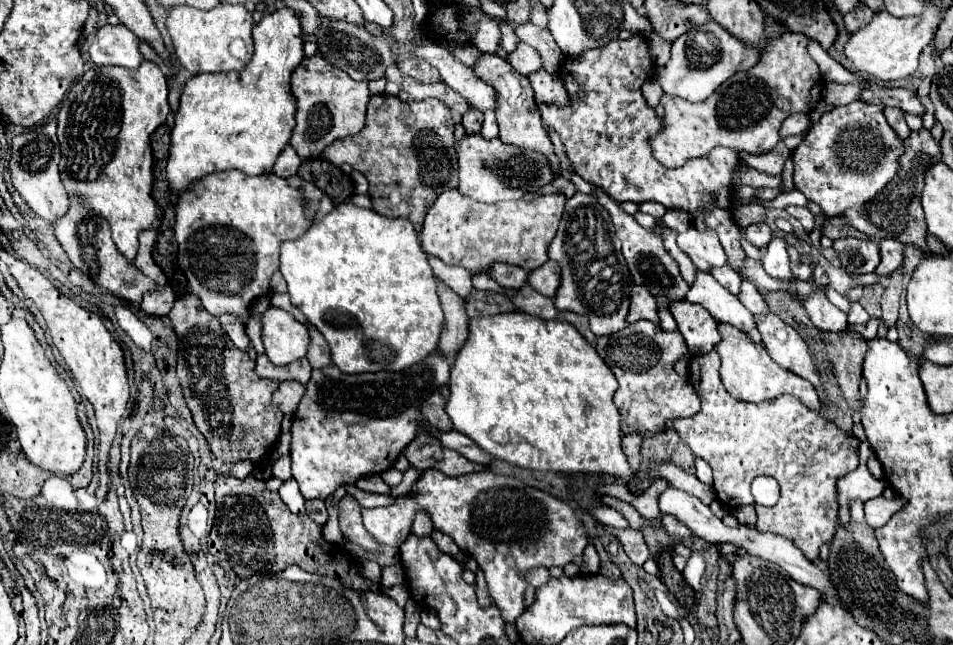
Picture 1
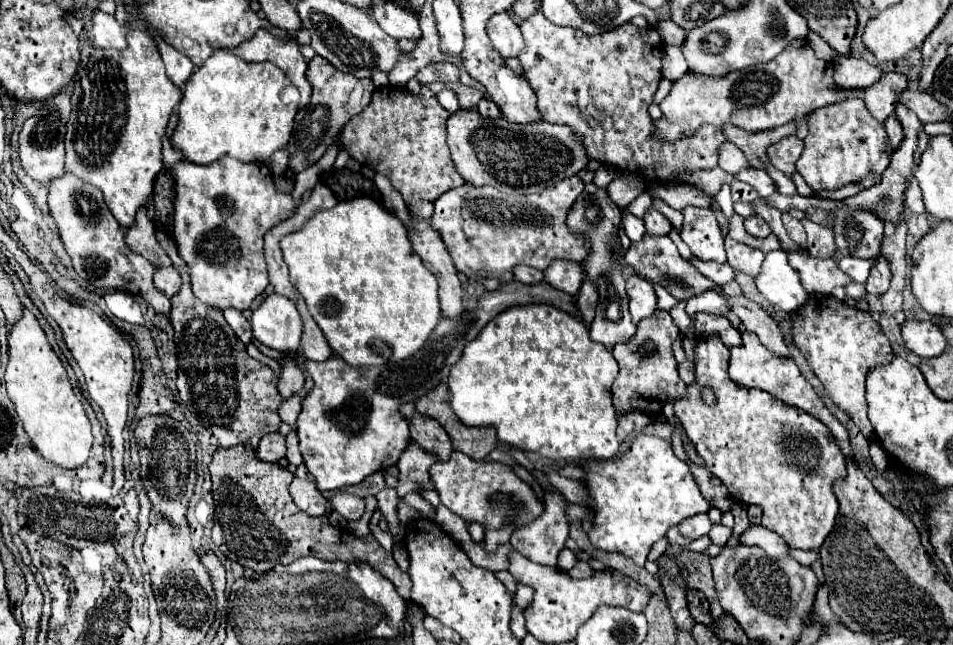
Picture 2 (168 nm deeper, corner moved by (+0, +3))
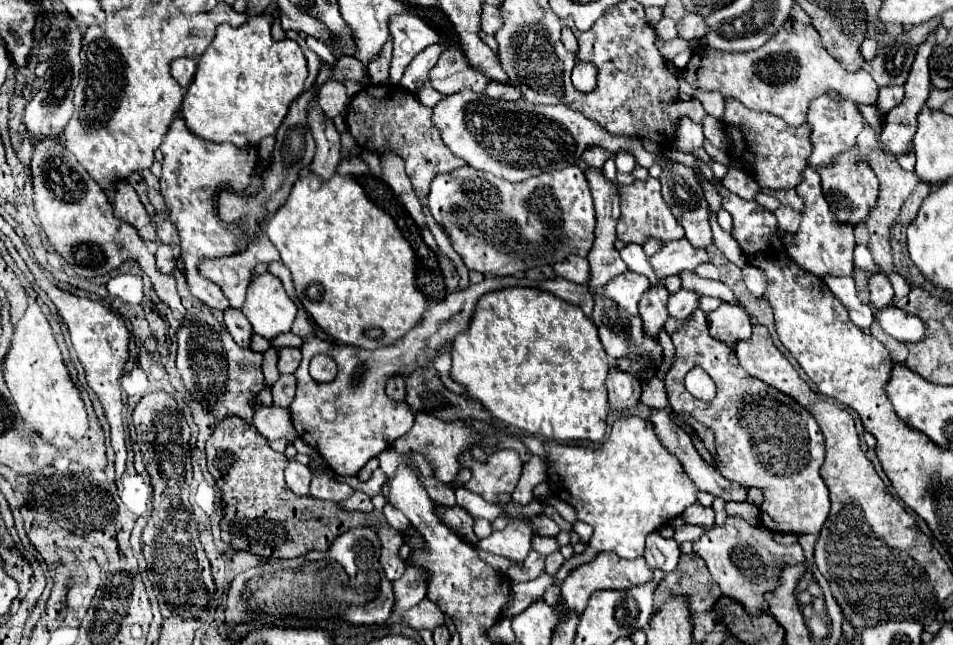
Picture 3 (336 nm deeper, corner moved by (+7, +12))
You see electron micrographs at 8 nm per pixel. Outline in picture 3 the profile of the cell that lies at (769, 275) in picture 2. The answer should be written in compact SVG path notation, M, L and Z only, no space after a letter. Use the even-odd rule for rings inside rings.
M749 264L743 268L743 282L747 284L747 288L755 296L761 296L765 292L765 288L767 288L767 280L765 280L763 272L759 268L755 268L755 266L749 266Z

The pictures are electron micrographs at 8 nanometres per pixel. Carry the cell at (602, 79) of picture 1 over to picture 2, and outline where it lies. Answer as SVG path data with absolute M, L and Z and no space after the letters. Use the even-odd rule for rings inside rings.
M534 13L520 23L520 31L526 39L526 51L518 59L524 67L526 81L538 97L538 109L542 113L542 119L548 123L568 125L572 133L582 141L588 159L596 159L602 165L614 167L622 173L638 173L646 183L682 183L686 173L718 167L718 149L722 143L726 143L726 137L716 127L702 127L698 135L682 139L682 143L674 143L674 147L654 147L654 143L646 139L646 131L650 131L652 123L648 107L662 79L660 59L664 45L654 27L638 31L634 25L624 23L614 31L606 31L606 35L588 37L582 31L550 23L542 13Z

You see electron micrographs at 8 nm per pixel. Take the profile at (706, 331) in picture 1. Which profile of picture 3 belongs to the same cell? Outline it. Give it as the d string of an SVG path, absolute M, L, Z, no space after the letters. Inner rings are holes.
M723 302L717 310L707 314L709 318L709 332L713 338L733 346L737 340L747 340L751 336L753 324L751 316L739 304Z

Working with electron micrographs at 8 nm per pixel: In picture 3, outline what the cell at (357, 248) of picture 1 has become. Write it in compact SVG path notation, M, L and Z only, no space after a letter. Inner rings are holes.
M307 174L305 178L299 178L287 198L287 202L273 214L271 220L267 220L265 224L265 234L269 236L269 240L273 242L273 246L279 250L281 254L281 262L291 270L293 276L293 284L295 284L295 292L297 298L301 300L303 308L313 316L313 320L335 340L343 342L343 344L351 344L351 346L359 346L365 350L375 350L381 346L389 346L393 342L397 342L399 338L403 338L403 334L407 334L407 330L411 330L411 326L415 326L415 322L419 322L419 318L423 316L423 310L427 310L429 302L427 298L415 288L415 254L409 246L409 242L401 236L395 220L385 214L381 208L377 208L365 194L363 186L351 178L351 176L339 176L333 174L329 180L323 180L315 174Z

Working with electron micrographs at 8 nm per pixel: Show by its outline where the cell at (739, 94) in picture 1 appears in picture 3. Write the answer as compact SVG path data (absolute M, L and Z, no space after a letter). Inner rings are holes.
M793 18L781 24L775 36L757 50L721 52L697 46L681 74L695 88L717 90L725 98L739 98L747 108L767 110L791 126L805 124L811 100L819 98L829 88L835 88L845 98L859 104L875 104L879 90L867 70L847 74L847 70L843 70L843 66L839 66L839 62L825 50L819 32L815 32L811 24L803 24Z

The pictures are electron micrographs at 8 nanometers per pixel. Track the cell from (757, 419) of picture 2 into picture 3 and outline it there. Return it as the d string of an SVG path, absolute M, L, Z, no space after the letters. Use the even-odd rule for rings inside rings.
M701 308L671 334L671 340L675 344L675 358L663 382L673 413L681 414L684 422L699 434L727 480L763 490L763 526L781 534L817 536L829 516L829 490L819 476L825 460L825 438L815 418L787 394L749 376L739 366L735 350L711 338L707 314ZM695 366L701 366L717 386L717 396L711 402L697 400L685 390L683 378Z

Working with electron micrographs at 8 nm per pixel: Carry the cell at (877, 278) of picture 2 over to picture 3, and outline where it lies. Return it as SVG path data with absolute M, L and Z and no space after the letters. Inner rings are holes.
M883 272L873 274L869 278L869 292L871 292L871 304L875 308L883 308L883 306L891 304L891 300L893 300L891 282L887 280L887 276Z

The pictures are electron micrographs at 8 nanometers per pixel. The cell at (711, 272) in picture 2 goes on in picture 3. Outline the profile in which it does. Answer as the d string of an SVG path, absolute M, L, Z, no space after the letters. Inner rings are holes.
M681 238L681 240L663 244L663 248L649 258L649 264L651 264L655 276L659 280L663 280L671 274L695 270L699 264L703 264L707 260L709 258L703 248L693 248L687 238Z

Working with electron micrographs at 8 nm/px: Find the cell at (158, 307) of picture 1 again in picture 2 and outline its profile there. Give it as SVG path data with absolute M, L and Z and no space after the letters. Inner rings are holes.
M168 267L166 271L156 271L154 273L154 287L170 299L180 291L180 275L172 267Z

